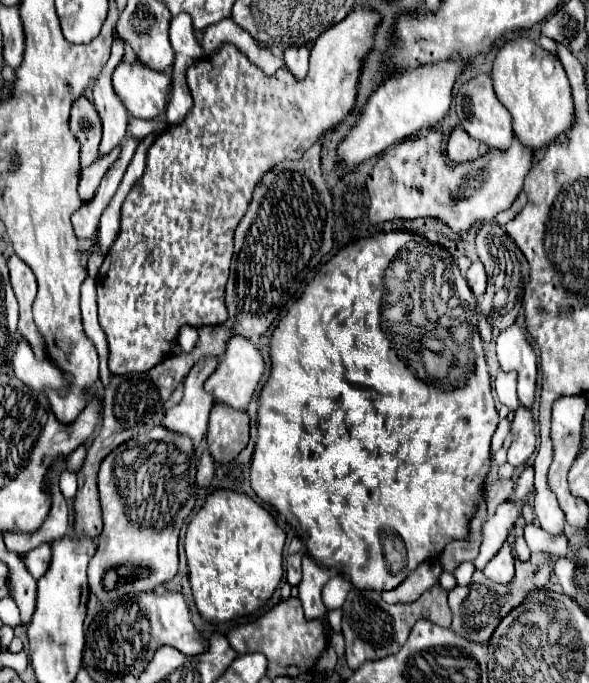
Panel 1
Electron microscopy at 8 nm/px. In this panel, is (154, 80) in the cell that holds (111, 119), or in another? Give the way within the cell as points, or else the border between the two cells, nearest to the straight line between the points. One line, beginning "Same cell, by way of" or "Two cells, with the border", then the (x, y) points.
Two cells, with the border (122, 62), (113, 72), (112, 83), (115, 94), (131, 117)

